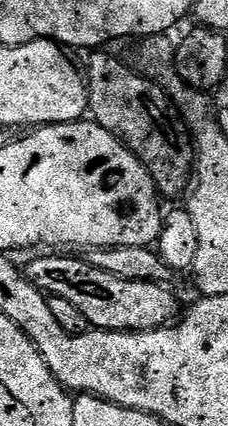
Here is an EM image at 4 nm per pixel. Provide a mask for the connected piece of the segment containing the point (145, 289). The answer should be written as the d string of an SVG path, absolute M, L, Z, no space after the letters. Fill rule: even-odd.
M46 252L43 258L34 258L24 273L29 282L50 298L68 300L90 321L91 327L96 330L155 330L161 326L171 325L175 321L178 310L178 298L169 289L169 285L160 282L145 282L144 280L124 280L96 268L88 260L82 262L78 258L61 258L61 253Z

